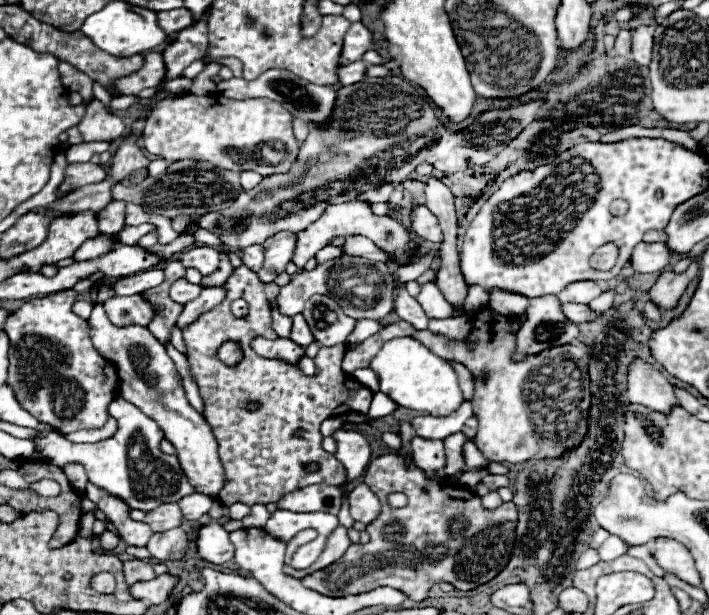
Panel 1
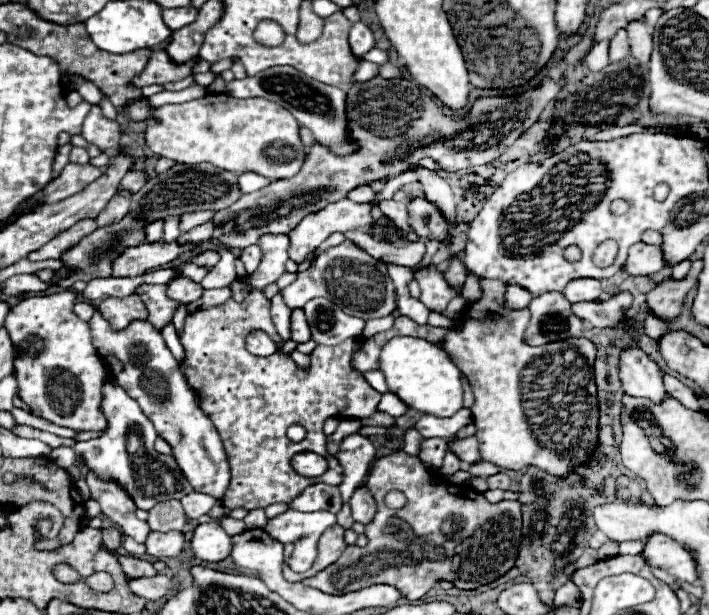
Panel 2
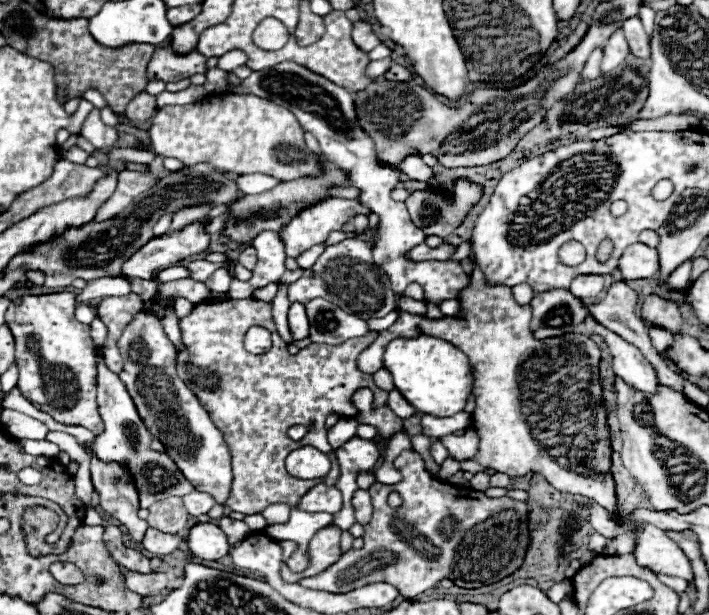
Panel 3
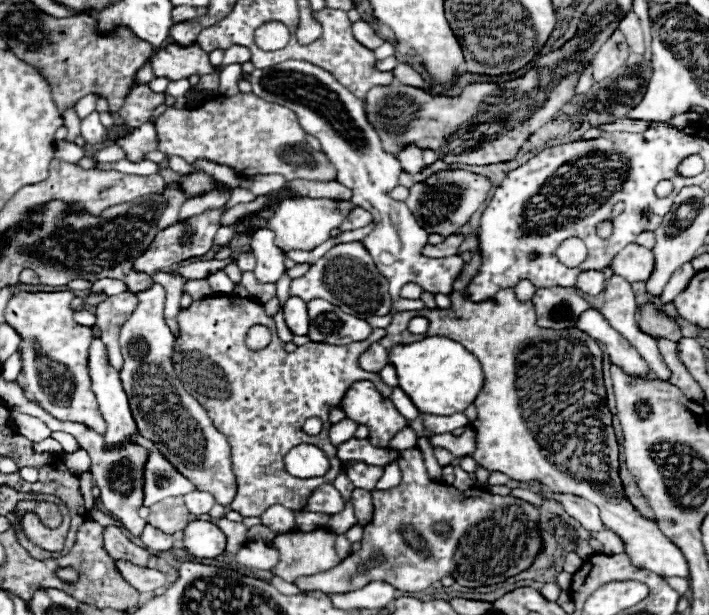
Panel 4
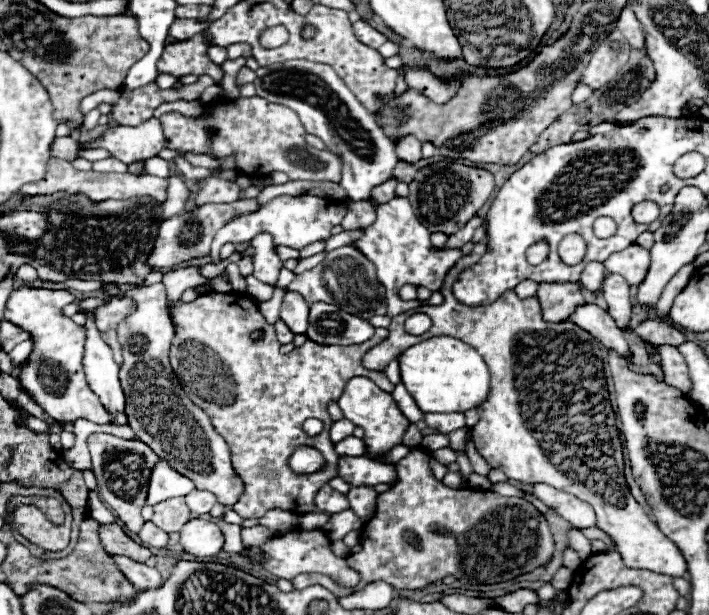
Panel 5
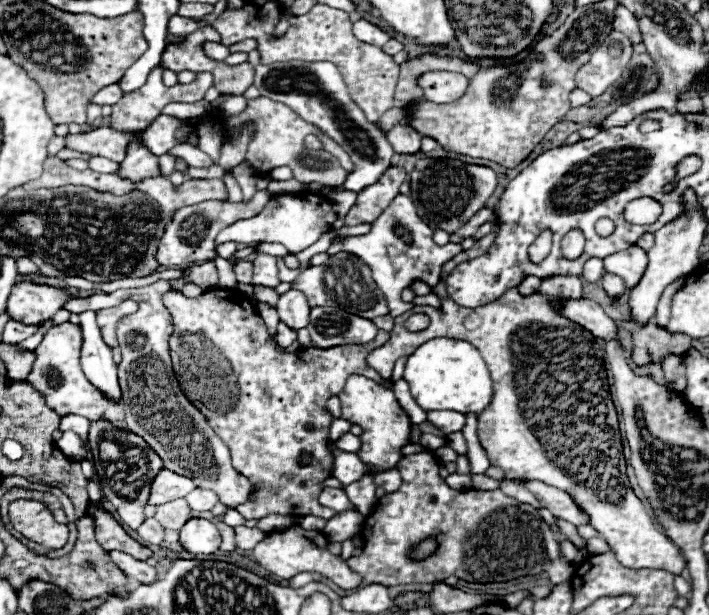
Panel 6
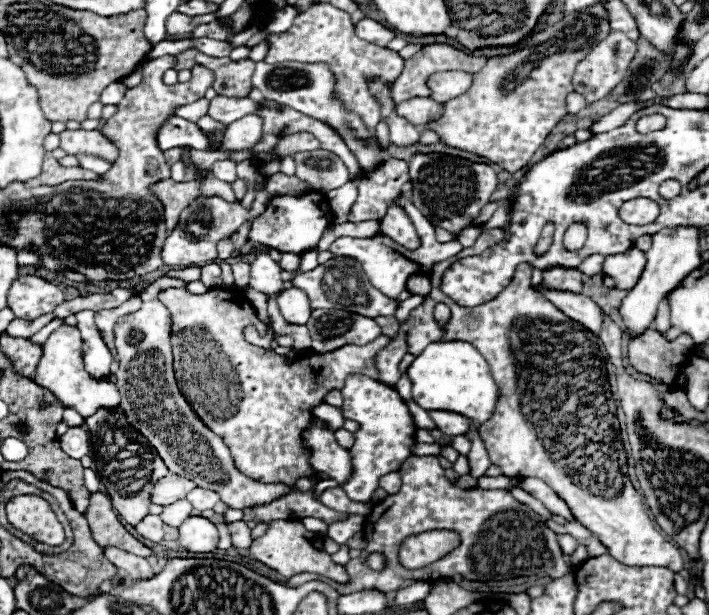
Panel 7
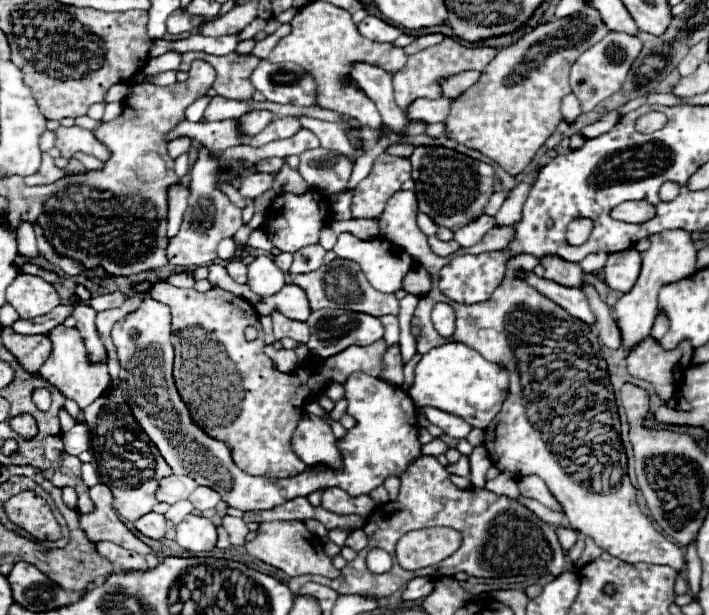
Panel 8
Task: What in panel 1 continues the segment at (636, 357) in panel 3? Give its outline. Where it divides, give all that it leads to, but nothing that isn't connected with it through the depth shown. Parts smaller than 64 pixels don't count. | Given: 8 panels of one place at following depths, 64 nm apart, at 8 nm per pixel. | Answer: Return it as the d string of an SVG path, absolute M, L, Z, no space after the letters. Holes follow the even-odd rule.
M636 358L628 366L628 400L634 404L648 404L648 408L656 408L660 412L668 412L672 404L678 404L674 398L672 386L662 376L662 372L654 370L652 364Z

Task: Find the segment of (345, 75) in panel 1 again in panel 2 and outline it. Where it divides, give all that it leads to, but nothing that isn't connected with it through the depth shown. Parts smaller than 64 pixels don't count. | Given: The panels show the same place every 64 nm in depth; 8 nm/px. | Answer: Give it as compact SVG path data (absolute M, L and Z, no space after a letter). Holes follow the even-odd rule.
M364 60L364 62L358 66L358 70L354 72L354 78L356 78L358 82L366 82L366 80L374 78L374 76L378 74L378 70L380 70L378 64L370 64L370 62Z

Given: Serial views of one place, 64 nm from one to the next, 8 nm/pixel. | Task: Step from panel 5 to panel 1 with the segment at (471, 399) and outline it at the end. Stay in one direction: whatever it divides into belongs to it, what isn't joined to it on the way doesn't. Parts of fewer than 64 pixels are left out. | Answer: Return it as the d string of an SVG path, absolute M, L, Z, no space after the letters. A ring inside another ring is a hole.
M414 338L388 340L370 368L380 376L380 390L402 408L420 410L432 416L448 416L462 404L462 390L454 368Z

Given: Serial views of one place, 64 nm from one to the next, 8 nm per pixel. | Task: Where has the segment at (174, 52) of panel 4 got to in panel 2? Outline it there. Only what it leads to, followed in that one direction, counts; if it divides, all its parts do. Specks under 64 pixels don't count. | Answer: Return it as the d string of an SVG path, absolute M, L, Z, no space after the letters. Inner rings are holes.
M154 50L152 52L152 60L148 60L144 72L140 76L136 76L136 80L132 80L136 86L144 88L150 84L166 84L166 82L178 82L186 76L192 74L194 64L198 62L198 58L192 58L186 64L176 64L170 60L166 50Z

